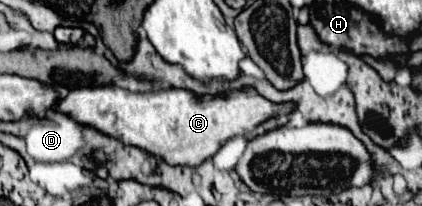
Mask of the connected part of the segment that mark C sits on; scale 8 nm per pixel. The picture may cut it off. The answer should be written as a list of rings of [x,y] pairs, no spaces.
[[[108,84],[74,88],[66,96],[58,98],[52,110],[76,120],[78,124],[118,138],[124,144],[138,146],[164,162],[198,166],[212,158],[230,138],[254,130],[270,118],[286,116],[290,106],[274,106],[274,102],[266,102],[266,98],[254,94],[254,88],[238,90],[238,94],[230,94],[230,98],[206,98],[206,102],[198,102],[198,98],[186,90],[130,92]]]

